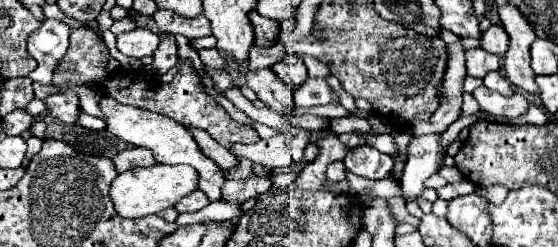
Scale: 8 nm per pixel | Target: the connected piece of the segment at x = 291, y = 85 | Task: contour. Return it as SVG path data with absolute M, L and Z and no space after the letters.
M288 53L281 61L284 62L281 71L276 74L290 91L296 91L296 85L302 85L302 81L308 77L306 65L302 63L300 57L294 53Z

